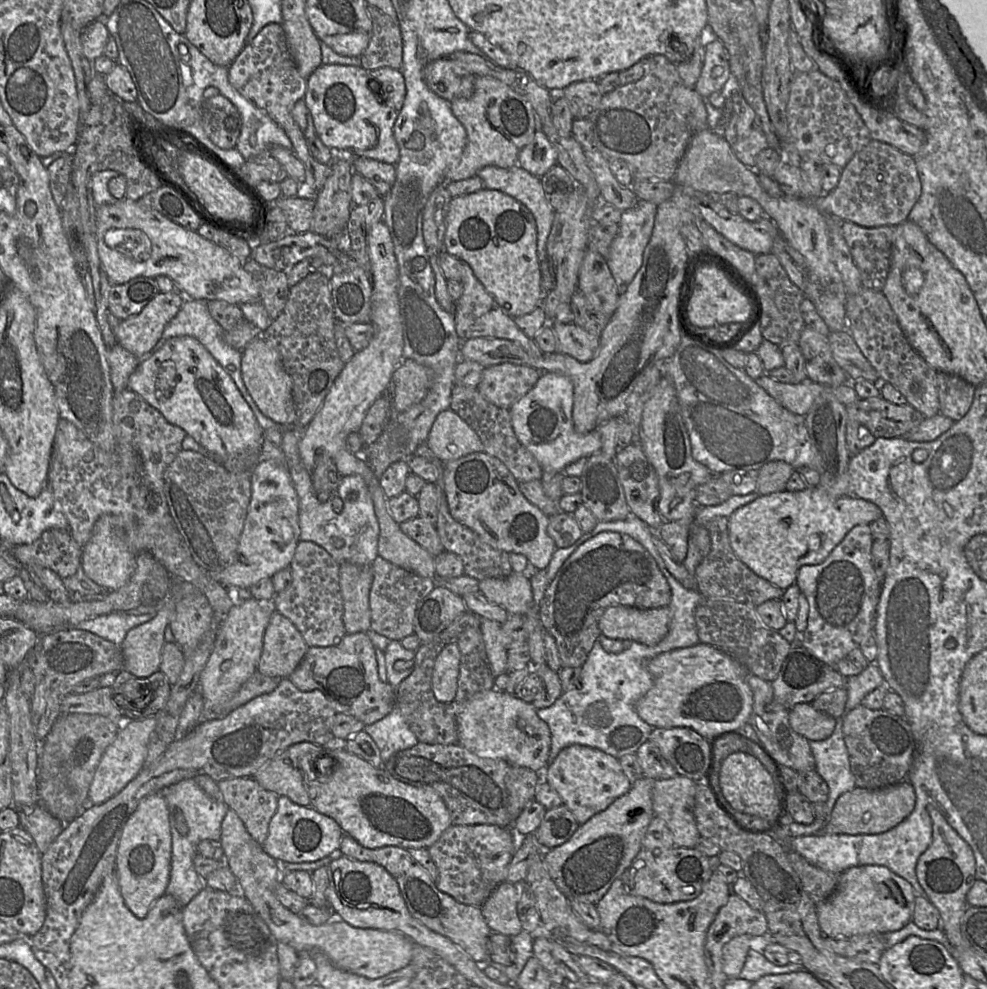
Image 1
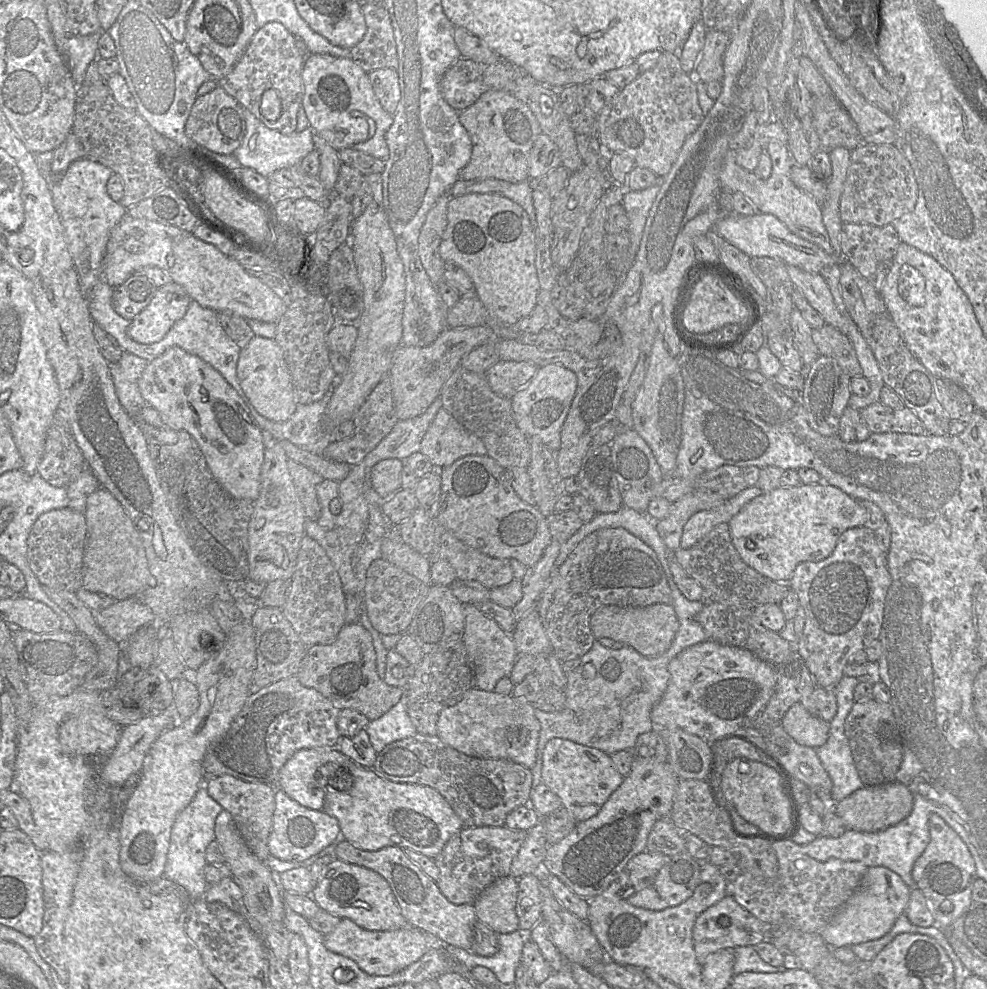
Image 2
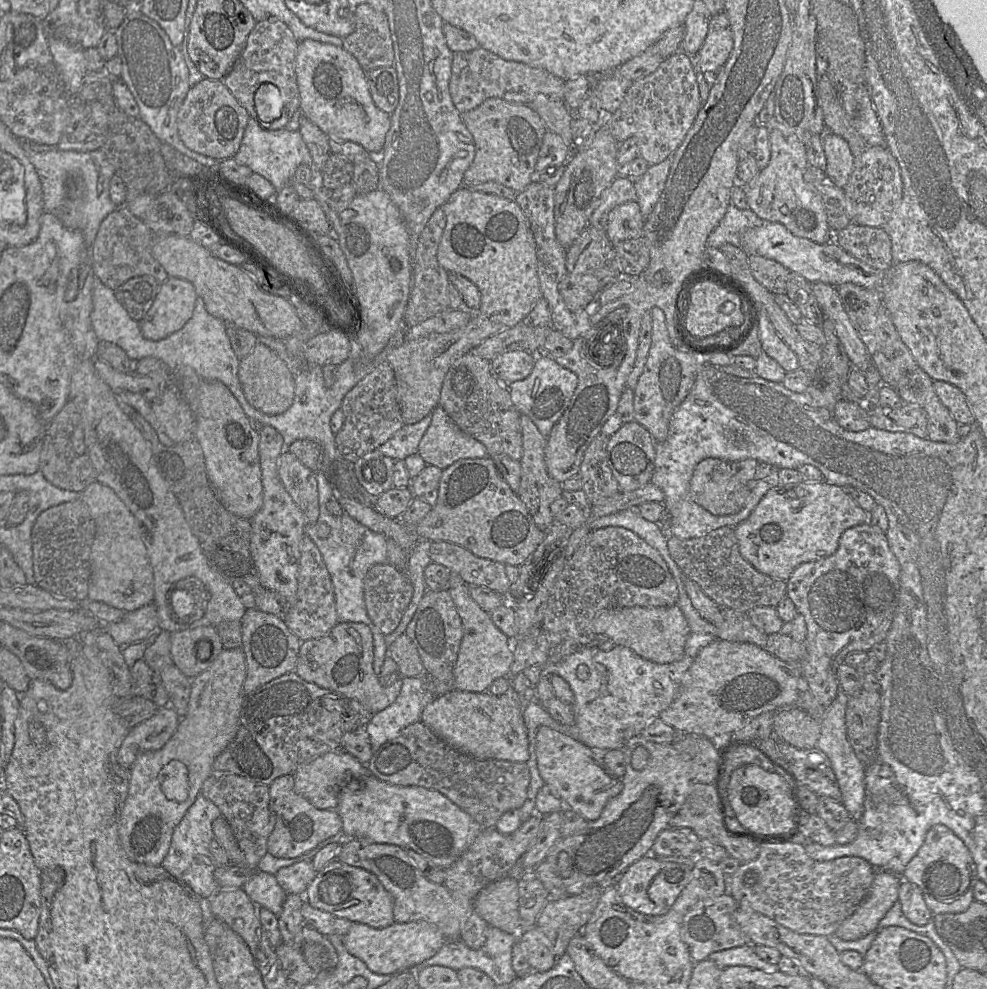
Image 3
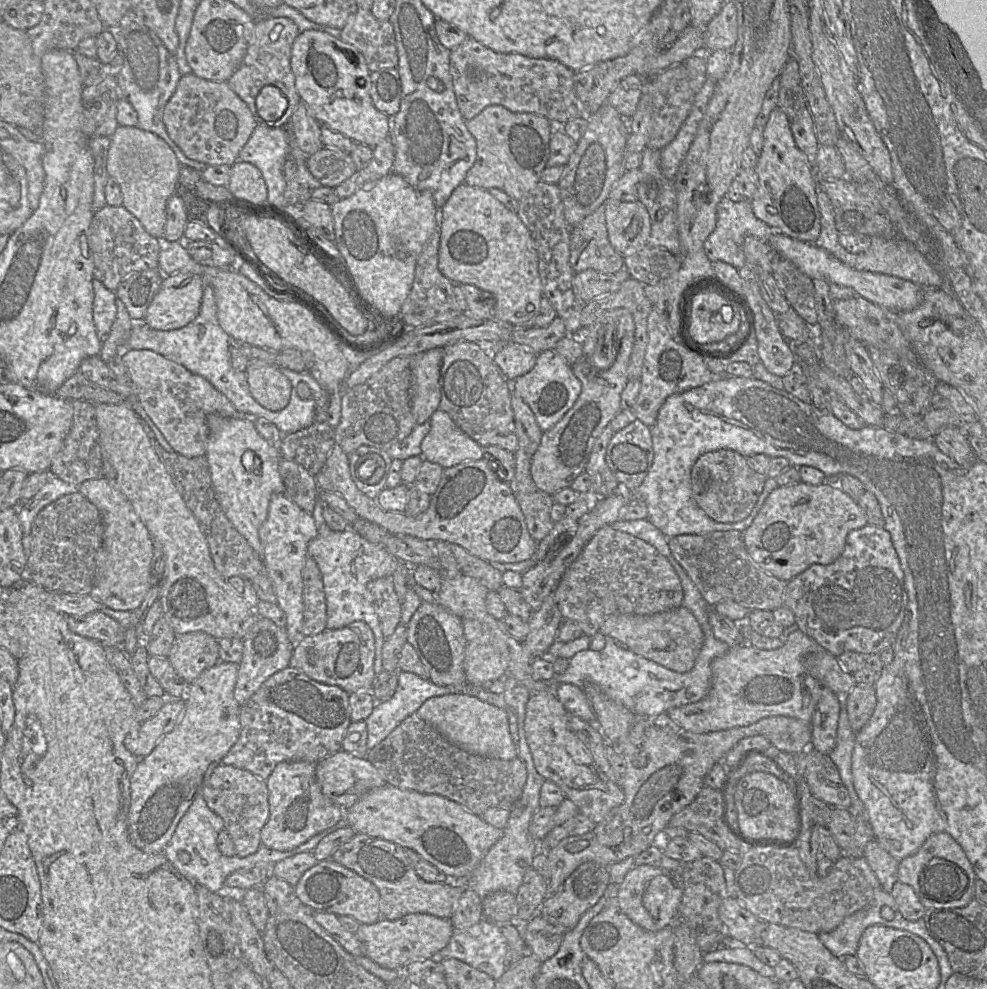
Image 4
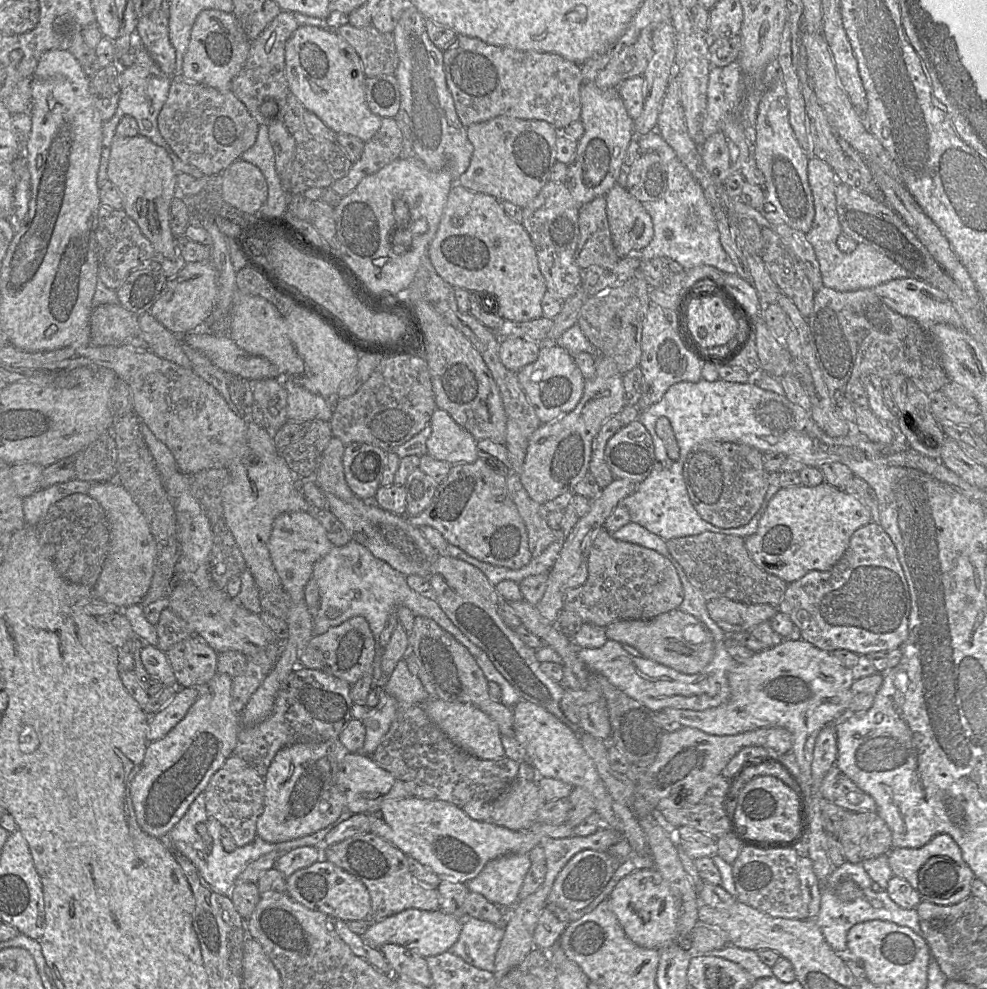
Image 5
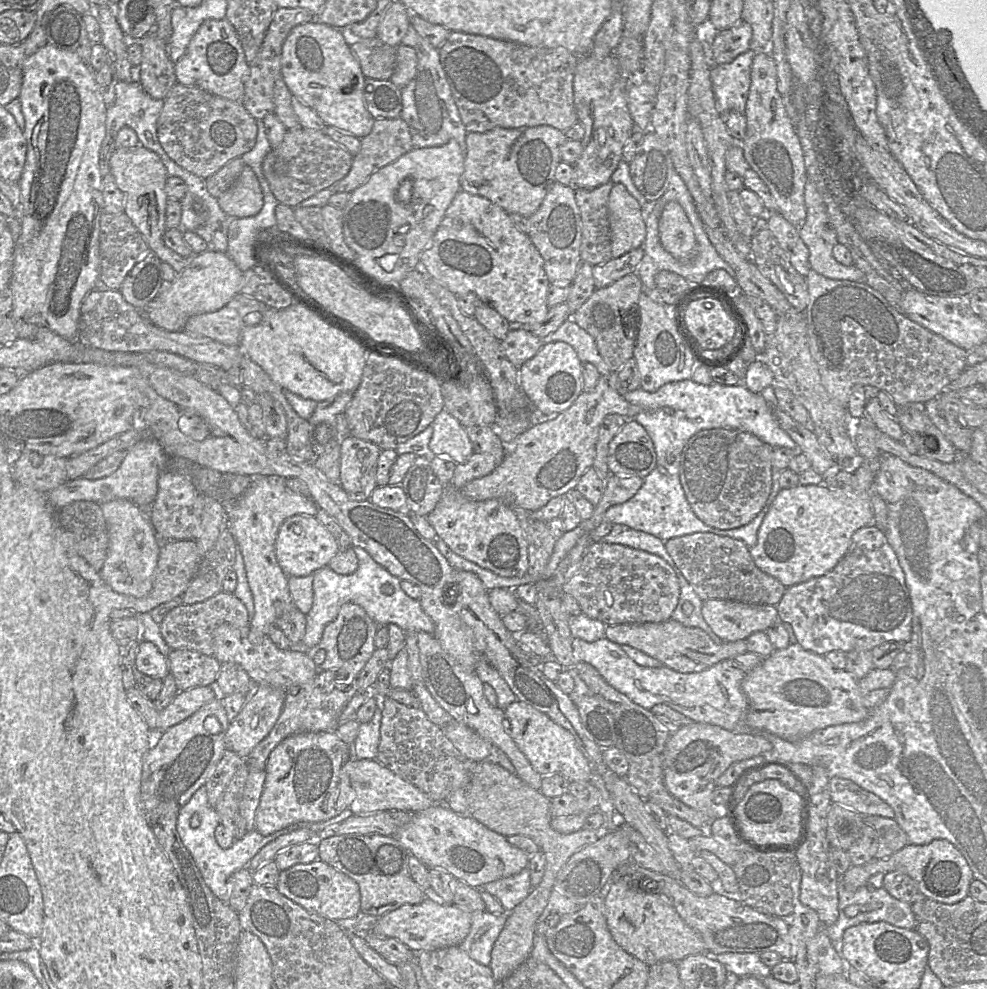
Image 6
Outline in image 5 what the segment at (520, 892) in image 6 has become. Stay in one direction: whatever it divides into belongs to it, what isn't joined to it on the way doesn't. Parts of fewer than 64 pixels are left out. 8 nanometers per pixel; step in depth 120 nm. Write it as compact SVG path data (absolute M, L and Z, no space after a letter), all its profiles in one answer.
M506 854L489 861L480 874L466 884L470 891L483 895L495 905L516 906L518 894L532 861L529 854Z

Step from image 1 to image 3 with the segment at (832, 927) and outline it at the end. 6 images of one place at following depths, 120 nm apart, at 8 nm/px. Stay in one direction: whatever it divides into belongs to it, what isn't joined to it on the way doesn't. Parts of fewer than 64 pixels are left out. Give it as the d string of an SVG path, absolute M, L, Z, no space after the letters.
M876 870L869 895L834 934L842 940L853 941L876 930L880 920L898 902L902 881L901 877L891 872Z

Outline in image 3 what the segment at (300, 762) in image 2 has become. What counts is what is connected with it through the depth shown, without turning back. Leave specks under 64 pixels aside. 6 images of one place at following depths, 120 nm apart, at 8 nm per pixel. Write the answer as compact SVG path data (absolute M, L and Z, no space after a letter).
M339 749L329 752L299 765L292 774L295 792L307 799L318 809L336 809L340 790L352 780L360 780L371 775L367 764L362 764L346 751Z

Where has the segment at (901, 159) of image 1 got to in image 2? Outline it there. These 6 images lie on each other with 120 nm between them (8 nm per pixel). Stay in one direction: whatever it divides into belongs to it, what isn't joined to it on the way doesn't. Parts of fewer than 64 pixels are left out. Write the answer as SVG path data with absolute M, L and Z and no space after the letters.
M861 143L850 154L850 165L839 203L840 218L842 223L889 225L914 209L917 193L912 168L897 147Z

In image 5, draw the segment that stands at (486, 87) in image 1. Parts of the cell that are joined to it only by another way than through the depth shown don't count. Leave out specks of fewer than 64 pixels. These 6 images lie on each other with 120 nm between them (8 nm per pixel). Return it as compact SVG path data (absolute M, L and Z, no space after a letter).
M505 115L467 127L473 153L467 170L457 183L468 190L491 195L499 201L525 208L550 181L556 160L556 139L559 135L543 120L524 120Z

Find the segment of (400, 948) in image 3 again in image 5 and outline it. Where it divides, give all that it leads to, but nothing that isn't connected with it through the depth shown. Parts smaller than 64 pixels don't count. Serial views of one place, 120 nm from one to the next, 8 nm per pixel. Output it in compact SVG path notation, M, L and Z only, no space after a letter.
M409 908L382 920L372 921L361 937L366 944L373 948L380 949L384 944L398 944L425 958L448 951L458 940L462 924L462 920L441 909L425 911Z

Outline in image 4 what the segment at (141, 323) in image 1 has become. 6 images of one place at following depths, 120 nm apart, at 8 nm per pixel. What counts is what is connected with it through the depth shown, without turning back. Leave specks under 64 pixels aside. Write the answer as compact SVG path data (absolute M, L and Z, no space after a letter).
M189 272L165 276L143 317L155 330L174 330L193 321L200 309L203 279Z

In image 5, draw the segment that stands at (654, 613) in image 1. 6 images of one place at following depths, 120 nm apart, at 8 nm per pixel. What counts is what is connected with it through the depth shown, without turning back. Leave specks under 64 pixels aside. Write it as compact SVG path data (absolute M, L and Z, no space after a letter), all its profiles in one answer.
M680 609L660 614L652 619L622 619L605 626L608 639L637 649L644 658L674 670L692 675L704 669L713 659L716 643L707 626L693 615Z

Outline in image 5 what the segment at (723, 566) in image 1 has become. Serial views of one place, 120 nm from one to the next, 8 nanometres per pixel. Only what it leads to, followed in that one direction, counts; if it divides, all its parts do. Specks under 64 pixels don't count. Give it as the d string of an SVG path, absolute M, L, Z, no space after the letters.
M706 531L697 535L670 539L666 542L671 555L683 568L689 582L706 601L728 598L747 604L779 606L788 583L761 569L750 557L745 538Z

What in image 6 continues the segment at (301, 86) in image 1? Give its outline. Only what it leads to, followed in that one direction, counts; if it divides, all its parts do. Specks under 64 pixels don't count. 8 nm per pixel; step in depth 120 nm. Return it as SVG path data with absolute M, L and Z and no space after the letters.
M278 8L265 34L262 45L255 58L249 64L249 74L244 84L242 104L255 120L262 120L267 114L274 112L273 91L277 79L281 77L282 46L290 31L307 22L311 22L316 15L304 8Z

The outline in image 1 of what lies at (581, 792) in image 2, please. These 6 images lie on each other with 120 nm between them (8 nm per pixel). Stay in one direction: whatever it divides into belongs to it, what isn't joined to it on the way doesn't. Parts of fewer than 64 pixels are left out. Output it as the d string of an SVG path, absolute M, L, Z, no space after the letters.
M579 744L569 745L559 752L555 760L545 768L544 780L557 791L563 804L573 813L580 825L607 809L617 798L626 794L632 785L623 772L619 759L599 749Z

